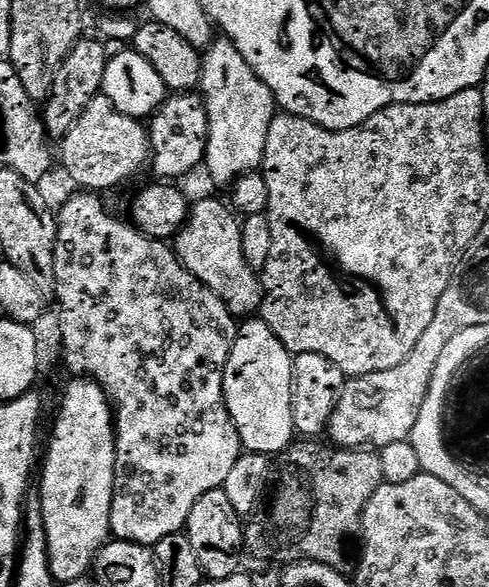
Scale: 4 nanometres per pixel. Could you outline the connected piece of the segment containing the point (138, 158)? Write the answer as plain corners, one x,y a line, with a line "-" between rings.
102,93
93,97
85,113
61,141
63,167
76,183
76,188
91,193
104,193
110,187
119,187
131,179
142,167
148,166
151,158
149,131
140,120
121,113

